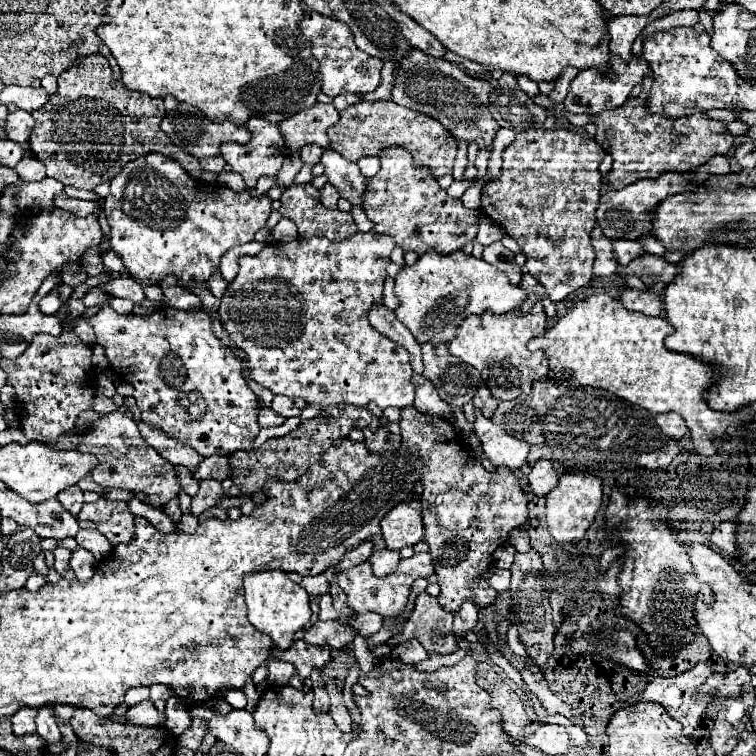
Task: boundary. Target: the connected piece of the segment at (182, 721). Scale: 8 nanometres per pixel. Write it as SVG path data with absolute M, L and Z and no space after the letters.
M171 696L167 700L167 728L169 732L173 732L175 736L179 736L185 728L191 726L191 716L187 712L187 708L181 704L181 700L177 696Z

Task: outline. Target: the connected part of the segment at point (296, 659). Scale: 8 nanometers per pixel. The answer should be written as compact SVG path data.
M300 639L294 642L287 652L275 650L275 656L285 662L291 662L298 675L305 679L310 677L313 668L323 668L329 662L331 648L329 646L311 646Z

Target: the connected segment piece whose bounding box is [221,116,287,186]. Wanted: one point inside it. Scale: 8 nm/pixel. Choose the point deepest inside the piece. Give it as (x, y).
(263, 155)

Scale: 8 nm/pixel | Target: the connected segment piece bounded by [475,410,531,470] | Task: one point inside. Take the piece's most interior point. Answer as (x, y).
(503, 450)

